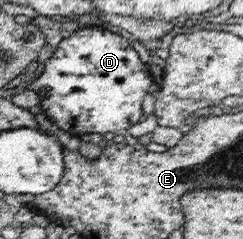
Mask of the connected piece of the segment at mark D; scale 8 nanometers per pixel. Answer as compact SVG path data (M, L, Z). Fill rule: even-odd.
M98 25L85 26L64 38L53 55L45 61L44 71L37 76L29 89L35 93L46 92L39 100L42 113L54 124L71 135L96 134L102 140L115 138L129 131L133 124L139 123L143 110L141 103L153 85L147 63L143 63L137 51L127 38L118 35L114 29Z

